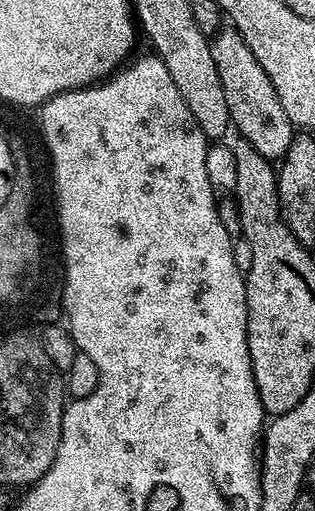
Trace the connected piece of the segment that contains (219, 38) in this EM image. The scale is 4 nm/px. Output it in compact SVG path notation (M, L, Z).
M230 24L211 35L210 41L210 53L222 82L222 91L226 96L226 105L234 130L237 130L240 133L239 137L264 158L283 158L286 148L290 148L292 143L294 127L278 100L278 92L274 92L274 84L270 84L270 76L262 72L262 64L254 60L254 52L246 48L246 40L242 40L240 33Z

